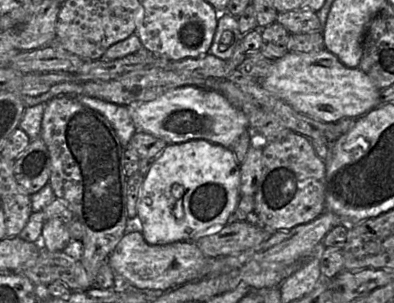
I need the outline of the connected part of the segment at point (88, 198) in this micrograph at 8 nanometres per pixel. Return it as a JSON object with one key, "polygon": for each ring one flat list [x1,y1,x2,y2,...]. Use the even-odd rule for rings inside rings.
{"polygon":[[57,96,46,102,42,117,40,137,43,139,48,148,51,161,51,173,48,184,50,184,50,186,52,187,54,196,64,201,70,207,70,209,75,213,76,217,80,220,84,227,83,254,81,256,80,262,82,263,82,266,84,267,88,277,93,281,94,285,99,268,102,264,108,261,108,257,111,254,112,250,126,233,125,228,129,217,127,215,128,177,123,171,123,152,125,148,121,145,119,138,109,121,96,110,93,110,81,104,78,100,78,97]]}

